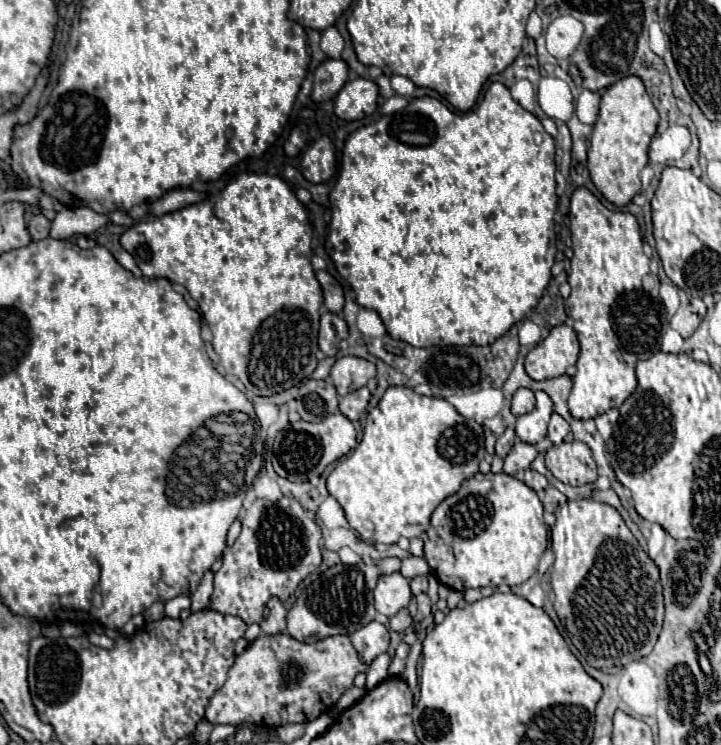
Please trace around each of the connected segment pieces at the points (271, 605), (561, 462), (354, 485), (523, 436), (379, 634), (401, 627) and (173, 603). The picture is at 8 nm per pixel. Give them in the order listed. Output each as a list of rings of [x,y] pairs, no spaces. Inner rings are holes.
[[[271,597],[267,601],[267,611],[265,619],[261,621],[261,629],[267,635],[277,635],[285,631],[285,619],[287,619],[287,609],[279,597]]]
[[[581,441],[553,445],[545,455],[547,469],[567,485],[587,485],[597,479],[591,449]]]
[[[389,387],[379,405],[367,415],[361,443],[347,459],[336,463],[333,473],[327,477],[326,487],[345,509],[349,527],[353,527],[361,539],[391,545],[401,535],[409,535],[411,525],[427,527],[435,507],[479,471],[481,457],[485,457],[485,435],[477,421],[461,417],[455,407],[441,397],[419,395],[409,387]]]
[[[537,391],[535,397],[537,397],[535,409],[529,415],[517,417],[517,423],[515,423],[517,437],[523,443],[531,443],[531,445],[537,445],[539,441],[545,439],[549,417],[553,413],[553,401],[549,399],[549,395],[545,395],[543,391]]]
[[[371,621],[365,627],[357,629],[351,635],[353,647],[357,649],[357,653],[361,655],[361,659],[369,665],[377,655],[385,653],[389,647],[389,633],[385,629],[385,625]]]
[[[401,609],[395,617],[391,617],[391,629],[397,633],[403,633],[405,629],[409,629],[413,623],[411,615],[407,609]]]
[[[185,595],[175,597],[175,599],[171,599],[171,601],[165,603],[165,615],[169,615],[169,617],[179,617],[181,609],[189,609],[189,605],[191,605],[191,599],[189,599],[189,597],[185,597]]]

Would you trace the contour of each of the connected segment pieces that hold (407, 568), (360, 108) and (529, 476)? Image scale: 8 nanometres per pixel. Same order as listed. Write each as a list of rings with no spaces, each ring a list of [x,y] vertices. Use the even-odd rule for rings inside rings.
[[[407,557],[407,559],[403,559],[403,565],[401,565],[399,573],[405,579],[413,579],[417,575],[427,575],[429,567],[427,567],[427,561],[423,557]]]
[[[353,79],[335,97],[335,115],[347,121],[363,119],[377,109],[379,89],[371,79]]]
[[[527,469],[527,471],[525,471],[523,481],[525,481],[525,483],[531,487],[531,489],[535,489],[537,493],[541,493],[541,491],[547,487],[547,479],[545,479],[541,473],[533,471],[533,469]]]

